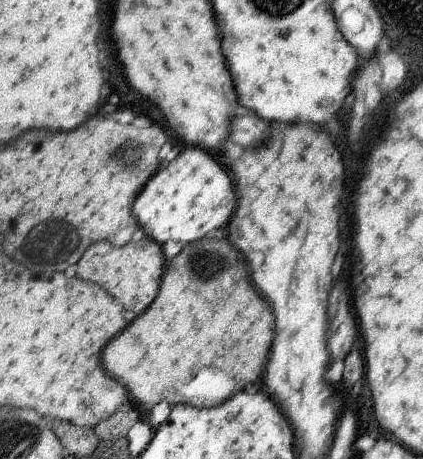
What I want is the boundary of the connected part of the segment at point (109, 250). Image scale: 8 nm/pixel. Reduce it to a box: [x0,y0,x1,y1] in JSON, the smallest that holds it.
[78,237,164,313]

